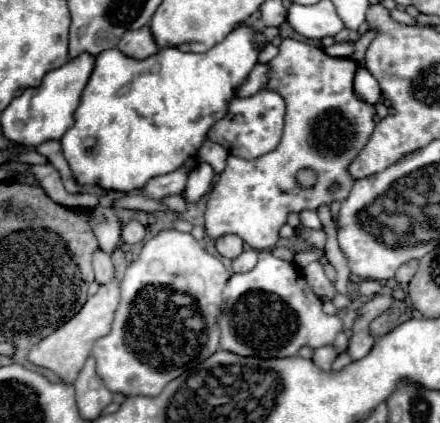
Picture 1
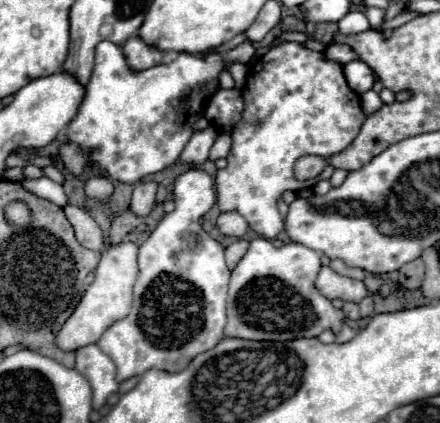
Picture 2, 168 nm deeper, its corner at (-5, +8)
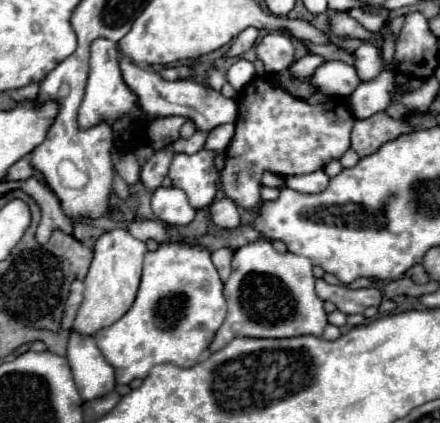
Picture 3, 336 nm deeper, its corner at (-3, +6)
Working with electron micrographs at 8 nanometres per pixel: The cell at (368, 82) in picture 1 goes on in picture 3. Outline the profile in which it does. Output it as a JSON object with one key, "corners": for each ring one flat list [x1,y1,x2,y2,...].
{"corners":[[326,62,312,74,312,84,324,94,350,96,360,82,356,68,346,62]]}

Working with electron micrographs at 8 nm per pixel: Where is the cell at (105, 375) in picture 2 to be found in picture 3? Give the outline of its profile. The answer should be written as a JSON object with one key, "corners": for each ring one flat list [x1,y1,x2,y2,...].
{"corners":[[72,332,66,358,70,362,78,392,86,402,104,398,114,392,114,368,110,362,106,362,92,336,80,336]]}

